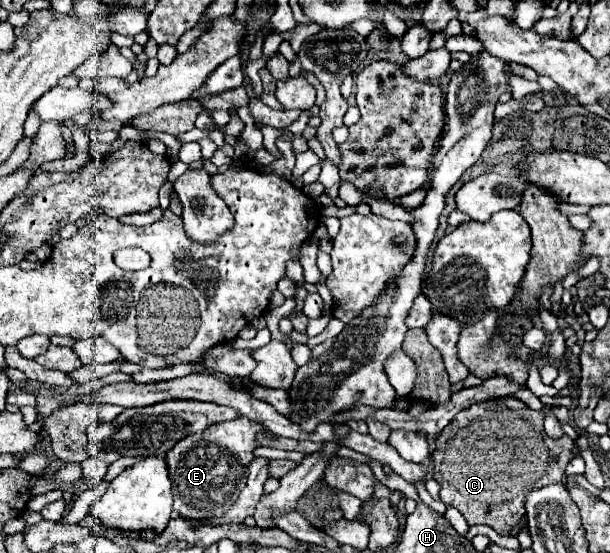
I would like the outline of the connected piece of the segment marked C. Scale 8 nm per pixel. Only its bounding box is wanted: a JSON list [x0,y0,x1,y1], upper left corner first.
[434,397,574,535]

